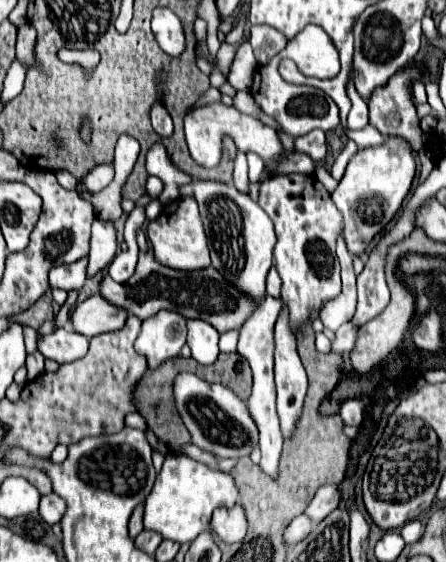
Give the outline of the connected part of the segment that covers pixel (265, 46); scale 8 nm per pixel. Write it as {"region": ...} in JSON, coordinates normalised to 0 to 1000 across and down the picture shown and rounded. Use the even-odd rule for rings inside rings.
{"region":[[[594,43],[563,46],[558,75],[567,82],[567,93],[572,93],[581,117],[594,117],[594,110],[603,110],[603,103],[626,96],[643,82],[643,68],[630,57],[621,57],[617,50],[594,46]]]}

